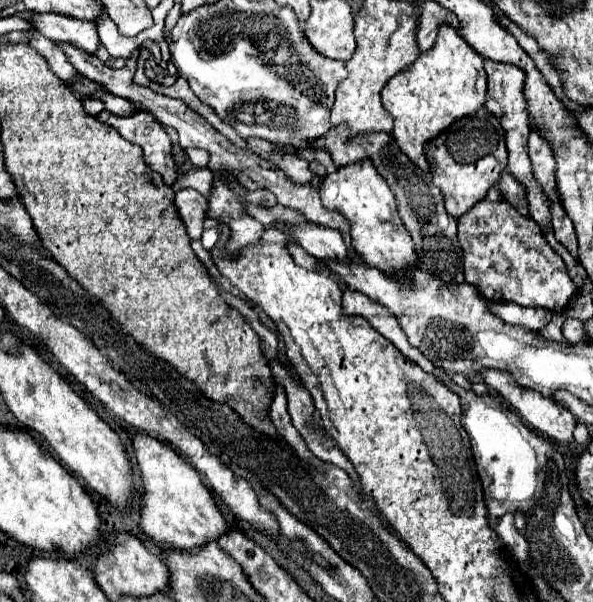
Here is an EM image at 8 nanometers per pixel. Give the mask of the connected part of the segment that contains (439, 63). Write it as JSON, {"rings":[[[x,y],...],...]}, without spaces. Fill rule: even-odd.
{"rings":[[[440,24],[434,46],[420,54],[406,70],[398,72],[382,90],[382,104],[394,118],[392,136],[400,150],[422,170],[428,170],[424,158],[424,144],[434,134],[444,132],[454,120],[472,116],[482,108],[486,100],[486,72],[482,66],[484,58],[460,38],[458,30]]]}

